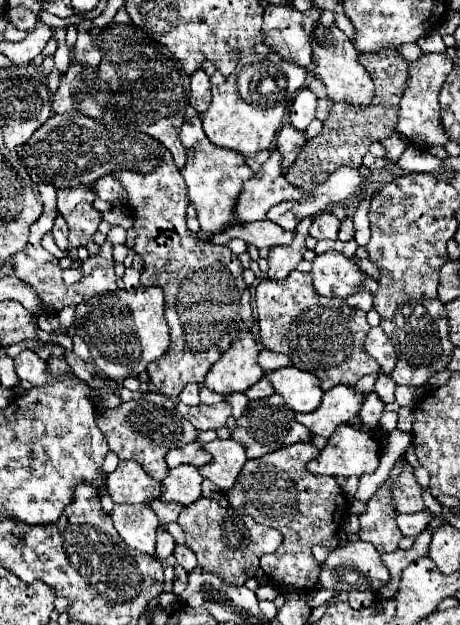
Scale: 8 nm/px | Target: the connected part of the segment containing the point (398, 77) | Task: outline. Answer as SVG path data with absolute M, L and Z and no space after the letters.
M383 48L373 54L359 54L359 62L369 72L375 84L375 96L369 106L353 106L347 102L337 102L331 108L329 118L323 122L323 130L319 136L307 142L305 150L297 156L293 166L287 172L287 180L293 186L315 190L321 186L339 166L361 166L362 159L369 146L381 138L389 138L395 132L399 100L407 88L409 80L409 62L399 54L397 48Z

